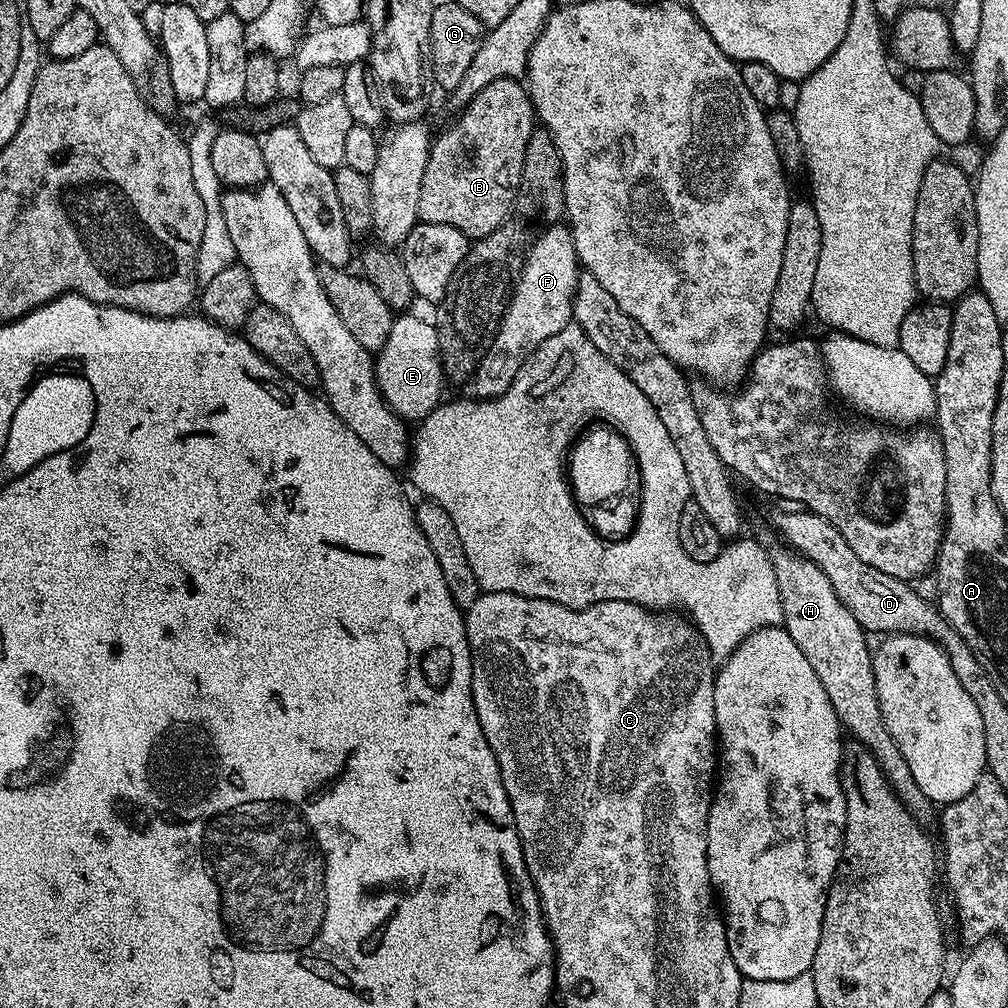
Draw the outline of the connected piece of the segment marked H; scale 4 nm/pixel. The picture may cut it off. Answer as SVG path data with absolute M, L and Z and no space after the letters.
M787 546L779 547L773 547L770 555L774 578L778 578L778 594L782 594L783 628L790 634L790 638L794 638L794 646L798 646L802 654L806 654L806 662L814 666L814 674L818 674L822 690L826 690L826 698L830 698L830 706L834 706L834 714L840 719L841 729L847 735L849 732L852 735L849 737L855 743L874 754L896 796L917 820L927 821L927 816L934 811L934 805L926 798L926 794L922 794L918 782L914 782L910 766L906 766L906 758L902 750L898 750L898 742L894 742L882 718L872 669L874 652L871 647L868 649L869 637L858 618L854 618L854 614L850 614L850 610L842 606L826 574L822 574L822 570L814 566L814 562L810 562L799 552L793 552Z

